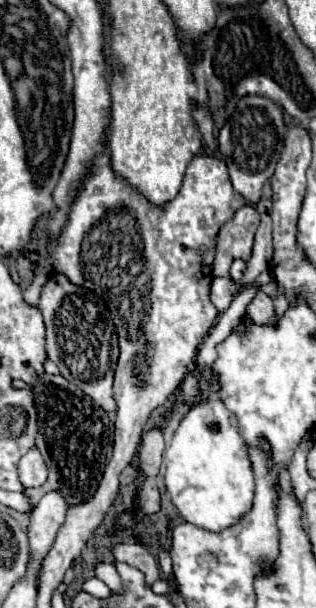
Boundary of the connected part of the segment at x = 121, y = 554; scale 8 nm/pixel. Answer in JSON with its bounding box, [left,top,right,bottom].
[112,544,160,584]

